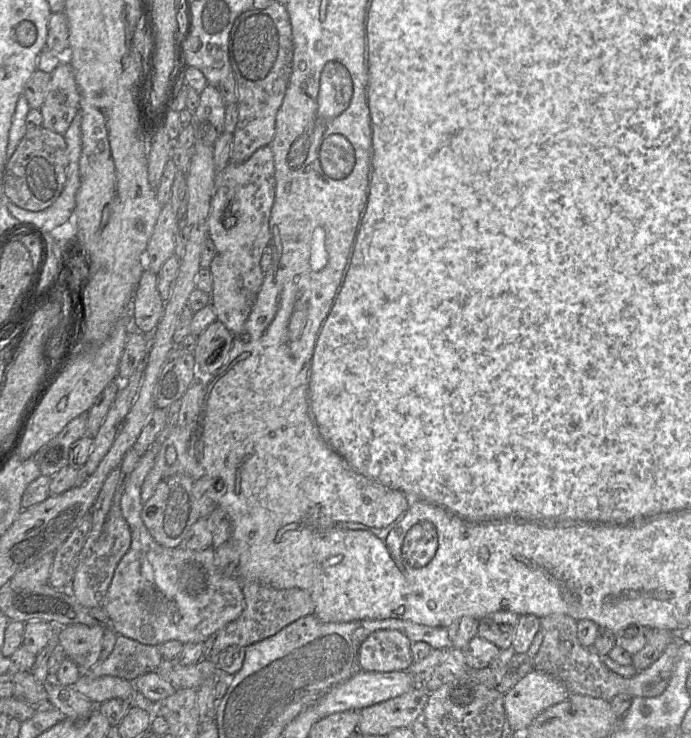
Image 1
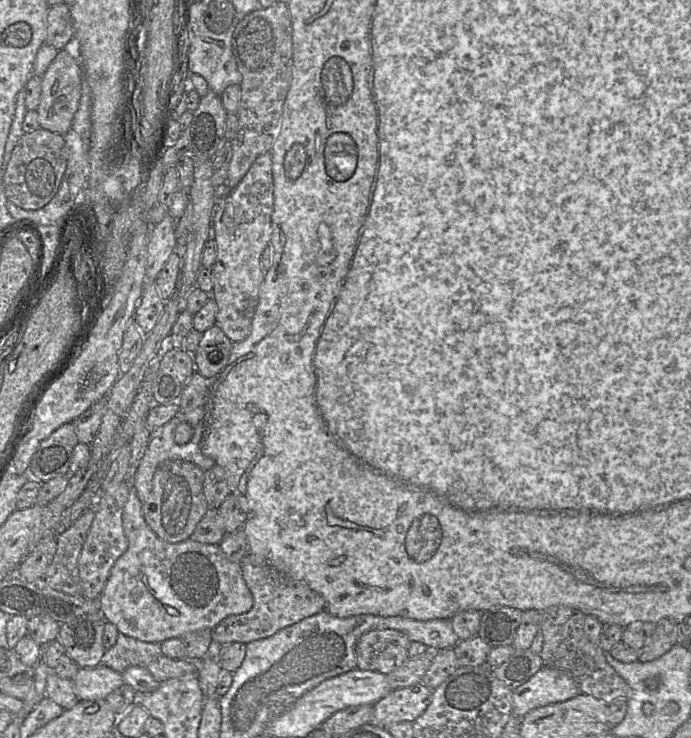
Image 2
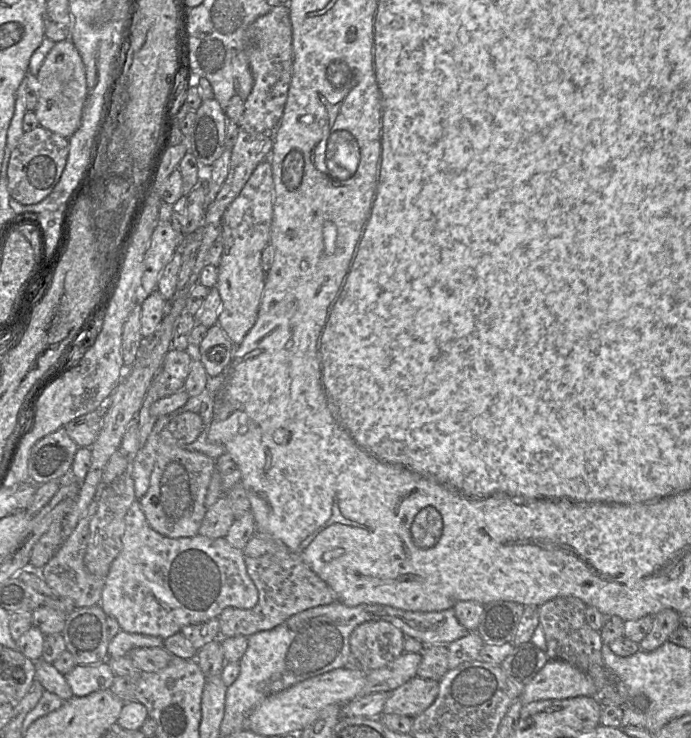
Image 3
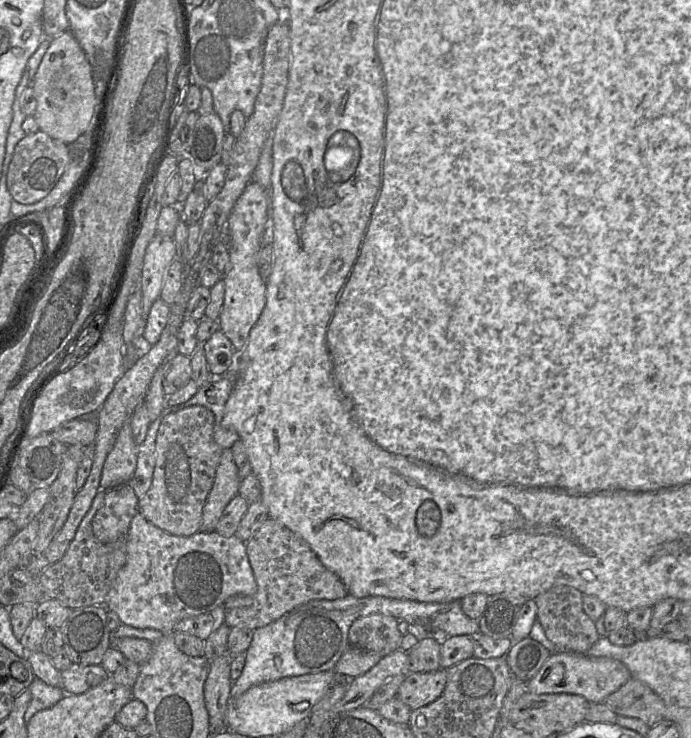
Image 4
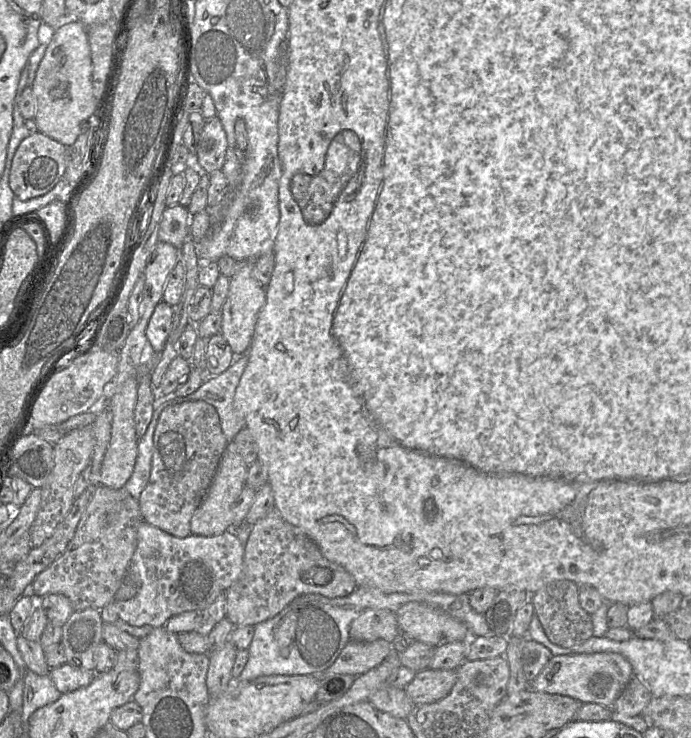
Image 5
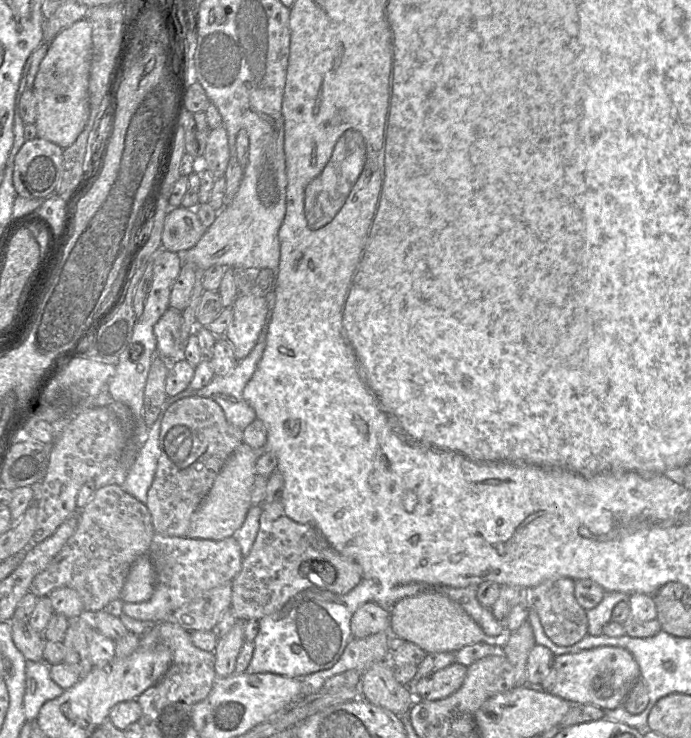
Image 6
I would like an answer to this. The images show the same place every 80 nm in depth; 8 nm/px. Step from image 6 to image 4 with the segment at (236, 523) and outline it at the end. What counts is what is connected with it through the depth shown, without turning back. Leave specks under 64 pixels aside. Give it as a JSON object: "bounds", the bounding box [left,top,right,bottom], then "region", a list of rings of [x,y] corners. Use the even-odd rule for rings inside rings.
{"bounds":[201,448,241,532],"region":[[[231,448],[223,449],[202,512],[201,532],[213,532],[227,504],[239,491],[241,478]]]}

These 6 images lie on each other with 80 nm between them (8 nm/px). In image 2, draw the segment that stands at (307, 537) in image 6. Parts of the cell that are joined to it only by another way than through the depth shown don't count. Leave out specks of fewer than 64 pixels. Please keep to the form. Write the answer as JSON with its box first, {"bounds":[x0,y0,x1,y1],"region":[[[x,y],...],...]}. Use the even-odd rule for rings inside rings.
{"bounds":[212,553,325,646],"region":[[[247,553],[240,562],[243,578],[253,596],[252,608],[243,614],[230,615],[212,629],[214,646],[249,642],[270,637],[281,629],[325,610],[324,598],[305,582],[276,570],[262,557]]]}

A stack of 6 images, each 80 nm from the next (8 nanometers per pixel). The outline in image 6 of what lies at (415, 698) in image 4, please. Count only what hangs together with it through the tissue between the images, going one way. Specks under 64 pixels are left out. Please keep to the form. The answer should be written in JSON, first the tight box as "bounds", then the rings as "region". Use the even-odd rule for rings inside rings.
{"bounds":[412,663,467,701],"region":[[[454,663],[421,679],[414,680],[412,691],[417,700],[435,701],[455,693],[463,684],[467,667]]]}

